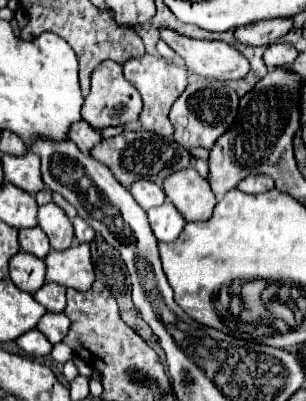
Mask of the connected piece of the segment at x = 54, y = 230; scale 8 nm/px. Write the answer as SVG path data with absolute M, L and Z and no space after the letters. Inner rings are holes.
M48 203L38 209L38 225L48 235L50 247L56 251L68 249L74 243L72 221L64 211L60 211L60 207L56 207L56 203Z

